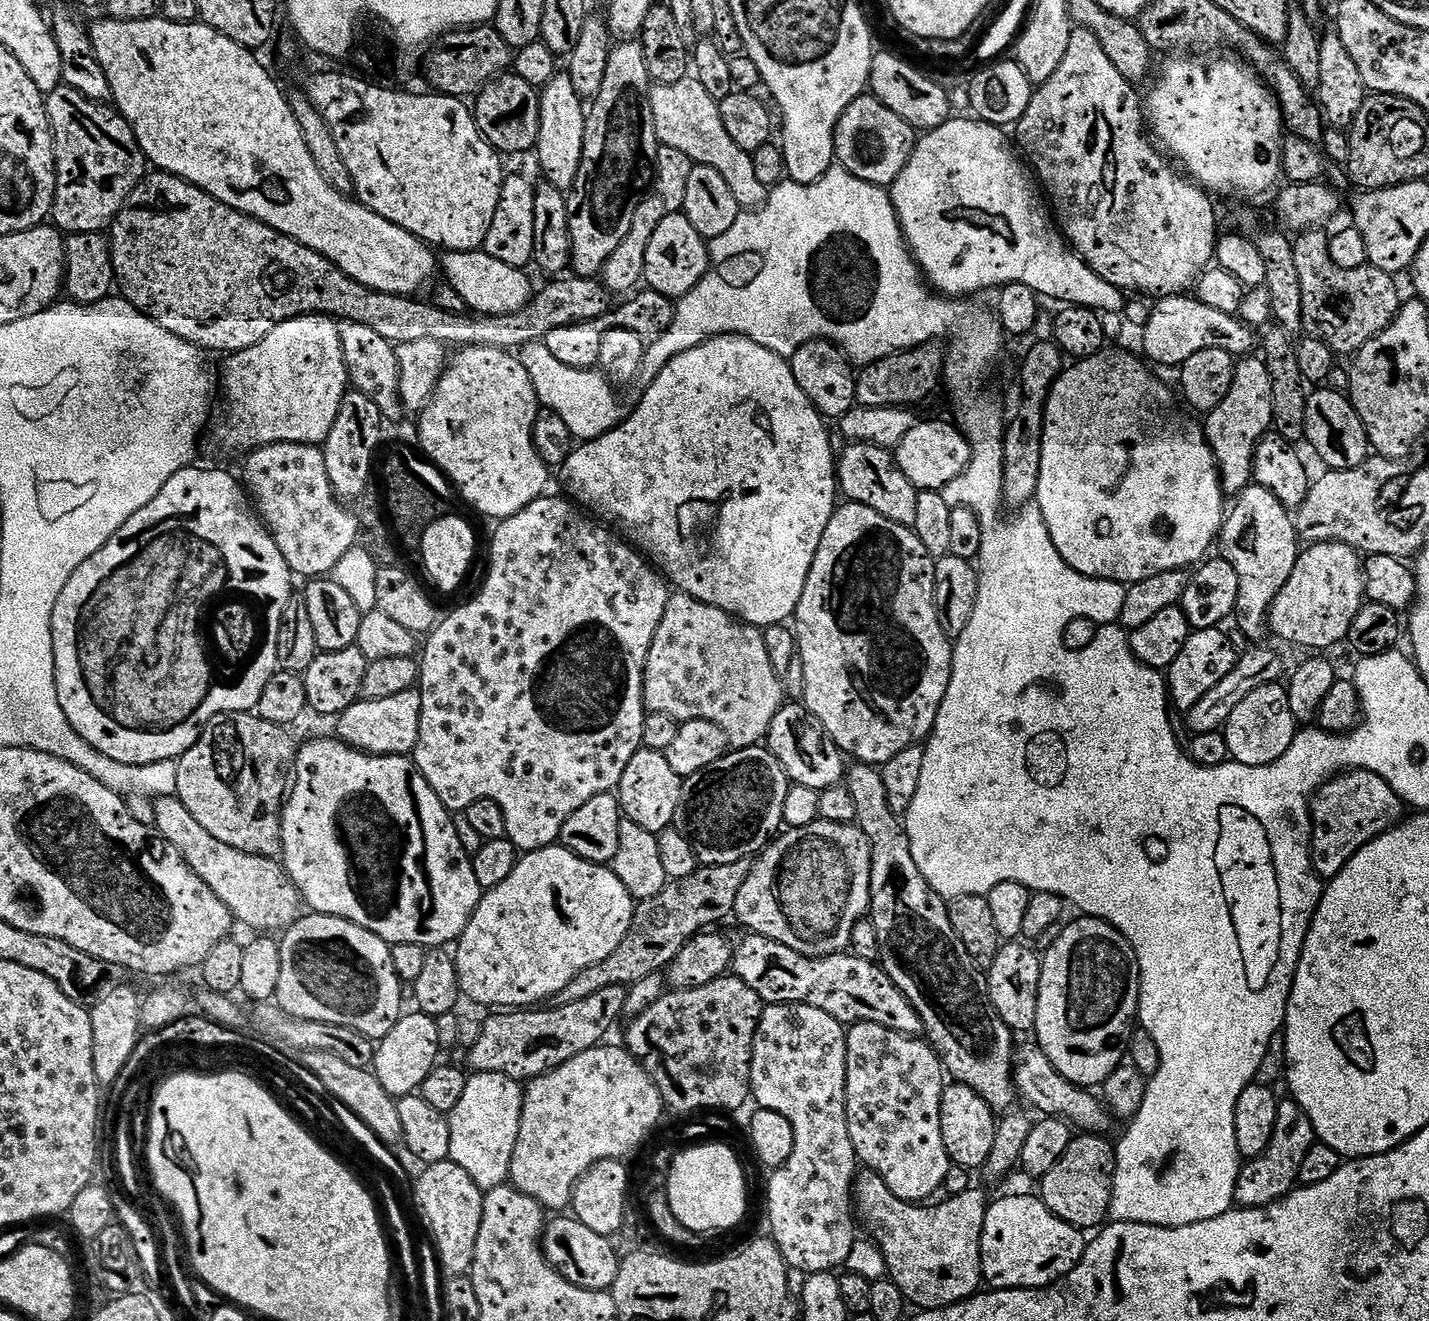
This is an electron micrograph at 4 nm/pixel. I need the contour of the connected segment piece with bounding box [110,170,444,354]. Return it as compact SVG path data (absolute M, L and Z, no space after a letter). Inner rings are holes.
M152 170L145 175L112 221L111 232L112 267L115 275L124 279L125 286L132 288L132 304L137 309L146 310L170 334L176 334L186 343L195 344L208 352L245 352L259 344L282 321L309 314L354 320L352 322L367 325L382 338L396 344L426 341L433 339L436 316L444 311L437 305L426 304L412 296L373 294L367 287L349 278L322 253L276 232L270 225L247 216L245 212L218 202L196 184L190 184L169 172ZM152 280L160 280L155 288L164 288L168 296L152 296Z

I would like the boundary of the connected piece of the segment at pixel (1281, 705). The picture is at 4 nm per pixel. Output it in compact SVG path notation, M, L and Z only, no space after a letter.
M1267 682L1258 686L1253 693L1238 702L1234 712L1230 714L1226 723L1226 740L1229 755L1245 764L1261 764L1264 758L1269 761L1278 759L1286 754L1287 748L1294 742L1298 731L1297 713L1293 712L1285 685Z

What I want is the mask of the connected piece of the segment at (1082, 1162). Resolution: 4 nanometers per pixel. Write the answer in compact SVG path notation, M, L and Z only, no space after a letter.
M1104 1134L1073 1135L1063 1160L1054 1165L1039 1181L1038 1195L1044 1205L1067 1224L1089 1230L1095 1224L1103 1225L1110 1199L1110 1165L1114 1160L1114 1144Z

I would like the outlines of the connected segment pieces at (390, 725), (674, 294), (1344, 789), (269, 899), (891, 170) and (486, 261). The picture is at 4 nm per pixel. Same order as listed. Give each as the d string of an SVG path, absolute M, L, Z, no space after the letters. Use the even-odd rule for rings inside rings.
M419 691L390 694L390 698L359 699L340 713L335 721L335 735L351 749L369 756L408 756L419 742L419 728L426 712L426 700Z
M672 210L664 216L645 251L643 279L651 291L669 298L681 298L691 292L710 271L709 245L688 217Z
M1355 769L1354 771L1339 775L1331 779L1320 788L1316 801L1320 803L1320 822L1314 829L1314 844L1322 848L1323 860L1317 859L1314 864L1315 871L1323 879L1332 879L1347 864L1351 850L1367 844L1369 840L1380 834L1383 829L1384 816L1396 802L1393 785L1381 773L1371 772L1368 769ZM1332 828L1328 834L1328 829ZM1338 846L1344 846L1339 852L1331 851Z
M178 798L157 799L154 807L159 835L175 846L183 860L231 910L237 923L248 925L257 932L270 932L272 928L291 927L303 916L302 895L289 875L281 872L275 857L250 855L218 842Z
M865 94L856 99L836 123L834 156L853 176L868 184L890 186L900 177L916 148L918 132L908 121L898 118L894 110L882 106L875 96Z
M483 250L449 252L442 256L442 272L448 275L456 292L469 304L473 313L482 316L509 316L526 307L534 295L534 287L516 269L515 263L499 260Z

